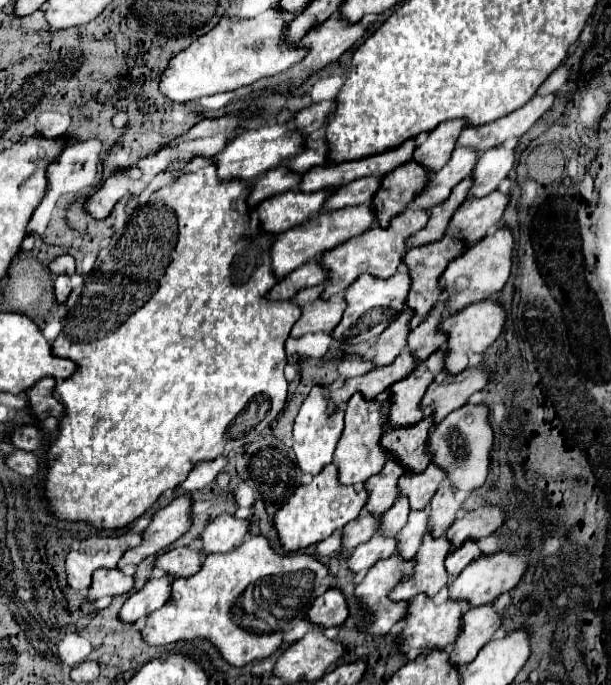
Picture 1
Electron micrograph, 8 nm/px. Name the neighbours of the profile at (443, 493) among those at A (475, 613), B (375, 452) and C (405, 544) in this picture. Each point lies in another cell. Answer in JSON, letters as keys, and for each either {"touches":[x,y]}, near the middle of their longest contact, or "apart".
{"A":"apart","B":"apart","C":{"touches":[427,519]}}

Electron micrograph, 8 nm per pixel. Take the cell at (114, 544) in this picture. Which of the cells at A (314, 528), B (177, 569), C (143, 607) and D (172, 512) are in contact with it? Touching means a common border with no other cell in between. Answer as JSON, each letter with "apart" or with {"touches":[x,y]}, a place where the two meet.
{"A":"apart","B":"apart","C":"apart","D":{"touches":[131,548]}}

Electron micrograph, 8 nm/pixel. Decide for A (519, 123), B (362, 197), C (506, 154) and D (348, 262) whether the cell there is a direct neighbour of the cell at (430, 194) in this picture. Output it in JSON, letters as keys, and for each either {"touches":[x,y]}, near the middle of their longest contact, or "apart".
{"A":{"touches":[470,146]},"B":"apart","C":{"touches":[474,165]},"D":{"touches":[420,208]}}

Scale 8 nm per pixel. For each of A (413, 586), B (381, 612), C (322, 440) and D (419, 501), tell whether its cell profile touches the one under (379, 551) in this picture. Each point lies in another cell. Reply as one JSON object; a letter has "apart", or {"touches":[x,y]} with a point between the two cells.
{"A":"apart","B":{"touches":[380,559]},"C":"apart","D":"apart"}

